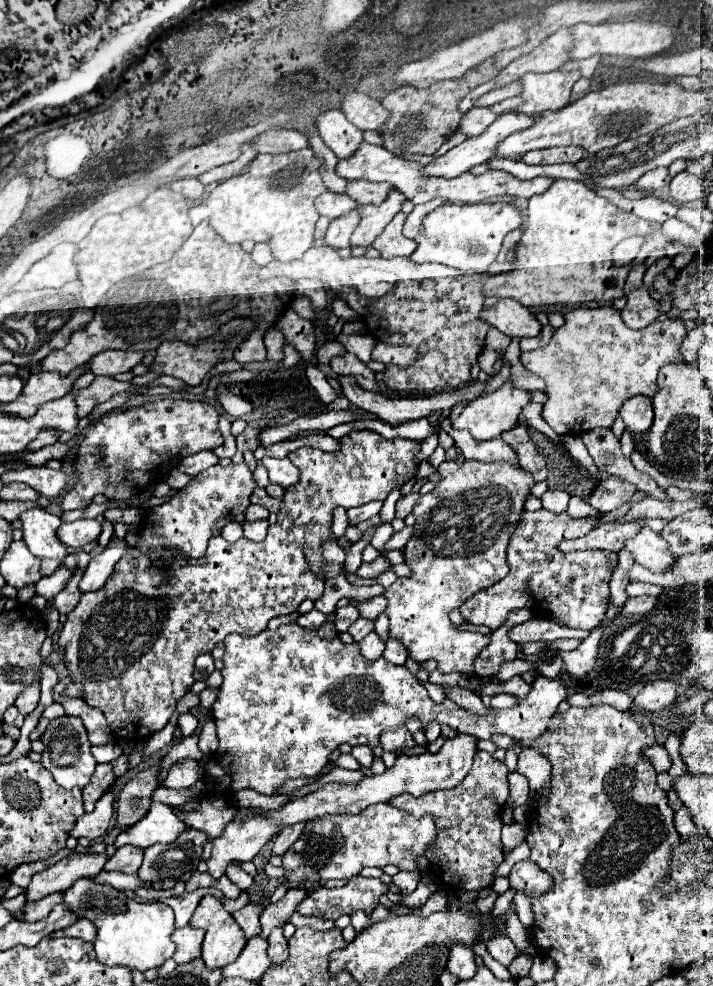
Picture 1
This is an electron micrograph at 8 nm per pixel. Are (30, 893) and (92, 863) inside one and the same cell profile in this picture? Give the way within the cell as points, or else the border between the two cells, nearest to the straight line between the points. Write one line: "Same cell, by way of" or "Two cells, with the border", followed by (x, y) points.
Same cell, by way of (47, 884)

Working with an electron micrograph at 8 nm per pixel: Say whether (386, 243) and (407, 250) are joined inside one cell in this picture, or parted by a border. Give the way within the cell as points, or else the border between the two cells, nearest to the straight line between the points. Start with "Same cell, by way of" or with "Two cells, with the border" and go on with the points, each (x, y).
Same cell, by way of (397, 248)

